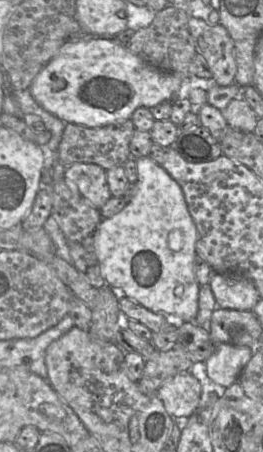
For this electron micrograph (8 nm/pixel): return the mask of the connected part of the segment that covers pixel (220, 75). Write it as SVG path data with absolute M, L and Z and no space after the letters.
M189 17L188 27L196 53L206 61L217 85L232 85L237 67L233 41L226 28L194 17Z

